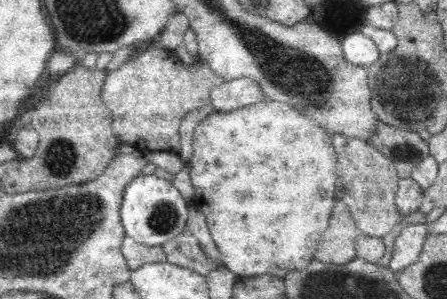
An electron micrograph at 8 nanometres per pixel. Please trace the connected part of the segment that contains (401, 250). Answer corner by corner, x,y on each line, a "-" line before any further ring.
427,224
403,227
394,242
390,269
396,273
418,262
427,237

